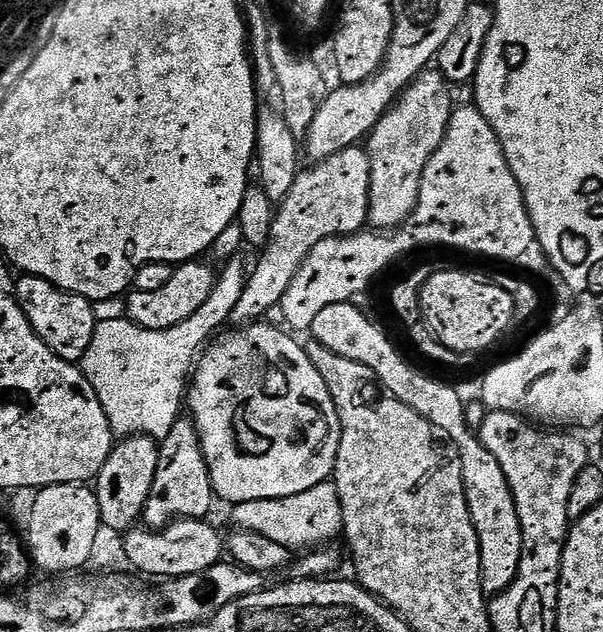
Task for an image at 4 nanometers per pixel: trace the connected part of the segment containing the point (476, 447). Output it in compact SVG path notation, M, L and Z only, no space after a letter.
M351 302L320 310L309 335L328 346L332 354L360 362L362 367L370 371L375 381L379 380L390 391L387 393L393 399L416 410L416 414L424 417L436 430L442 431L443 428L446 431L445 439L456 449L456 455L462 462L468 514L472 514L472 526L476 526L477 540L480 542L482 589L488 598L502 595L510 588L519 572L520 558L523 556L523 530L520 528L520 514L516 514L514 495L508 486L504 470L500 470L500 462L492 458L490 451L482 445L475 433L474 436L470 433L461 394L456 389L425 376L420 369L413 368L398 353L397 346L386 337L385 330L380 325L373 324L356 305L357 303Z

